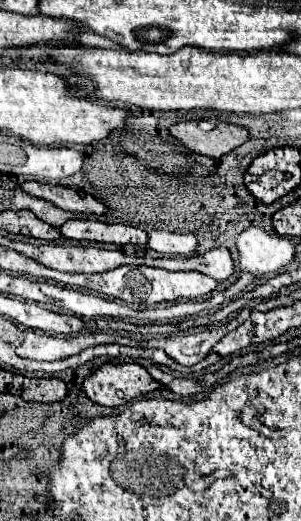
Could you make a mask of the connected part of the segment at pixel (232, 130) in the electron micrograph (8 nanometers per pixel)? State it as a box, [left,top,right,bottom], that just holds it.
[168,120,248,158]

